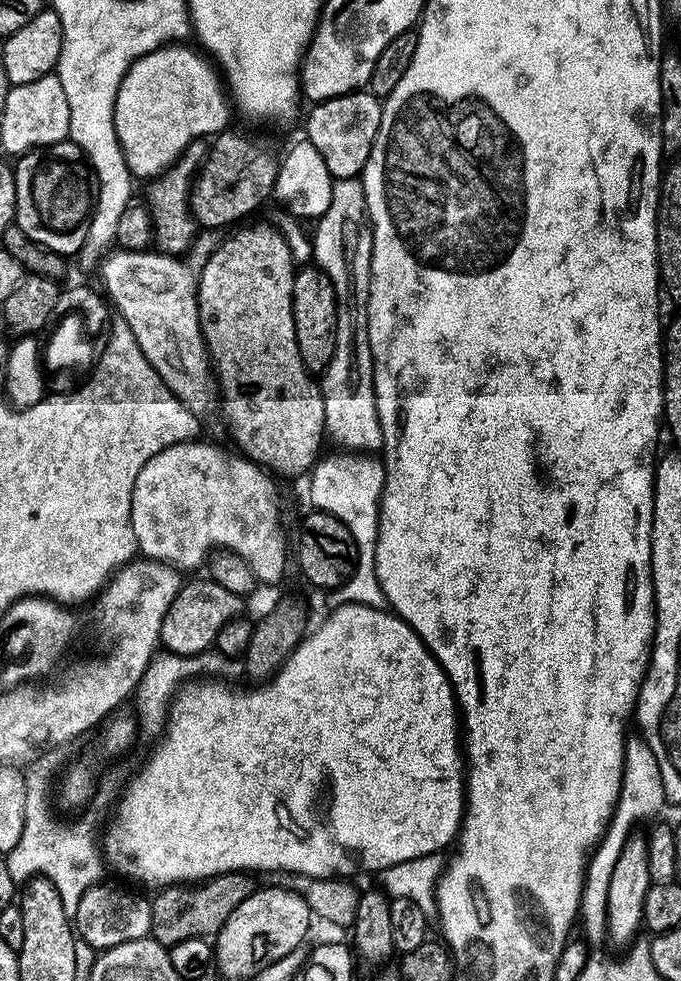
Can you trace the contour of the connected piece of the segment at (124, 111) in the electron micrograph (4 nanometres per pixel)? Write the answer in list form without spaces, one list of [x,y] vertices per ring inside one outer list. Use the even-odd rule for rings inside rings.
[[[182,44],[169,45],[167,48],[162,48],[156,52],[152,52],[148,56],[144,56],[138,63],[132,65],[130,74],[126,76],[126,80],[122,84],[122,89],[119,91],[118,102],[115,106],[115,130],[118,134],[120,145],[123,148],[123,154],[127,160],[128,169],[132,172],[133,177],[139,181],[142,179],[144,180],[143,182],[150,182],[164,175],[173,164],[176,164],[177,161],[180,160],[186,149],[188,149],[194,141],[214,138],[220,133],[227,131],[227,128],[231,125],[229,122],[232,106],[219,71],[205,55],[202,55],[199,51],[196,51],[196,53],[184,47],[188,46]]]

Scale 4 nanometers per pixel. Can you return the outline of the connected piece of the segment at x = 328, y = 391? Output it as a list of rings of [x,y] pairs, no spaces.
[[[363,179],[338,180],[333,186],[333,198],[326,214],[318,220],[316,228],[315,267],[328,276],[338,302],[338,350],[334,362],[322,376],[322,391],[326,402],[327,439],[337,444],[337,449],[349,453],[376,454],[383,449],[384,435],[378,418],[376,401],[376,371],[368,337],[368,299],[372,285],[372,225],[368,219],[368,203]]]

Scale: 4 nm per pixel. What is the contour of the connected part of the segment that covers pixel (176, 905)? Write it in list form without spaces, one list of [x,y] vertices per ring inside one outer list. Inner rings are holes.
[[[232,872],[195,886],[163,889],[157,895],[159,897],[153,899],[151,937],[169,950],[181,942],[215,937],[238,906],[258,891],[255,880],[247,873]]]

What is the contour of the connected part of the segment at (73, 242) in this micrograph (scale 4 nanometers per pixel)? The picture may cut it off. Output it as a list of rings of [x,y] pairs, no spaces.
[[[71,142],[19,157],[16,174],[16,223],[34,242],[65,258],[79,257],[90,234],[97,189],[84,151]]]

